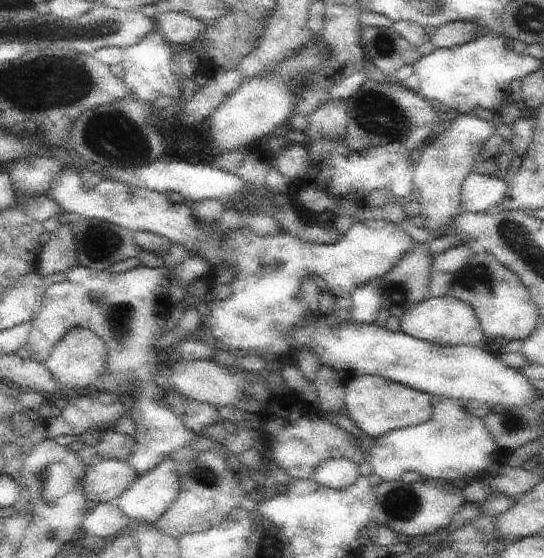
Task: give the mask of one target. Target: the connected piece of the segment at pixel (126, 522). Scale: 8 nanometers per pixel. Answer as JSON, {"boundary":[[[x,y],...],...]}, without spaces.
{"boundary":[[[112,502],[91,505],[82,523],[83,535],[101,537],[103,540],[118,537],[130,526],[130,520],[114,507]]]}

